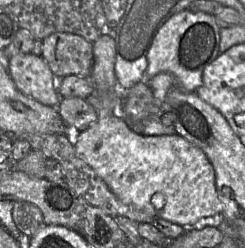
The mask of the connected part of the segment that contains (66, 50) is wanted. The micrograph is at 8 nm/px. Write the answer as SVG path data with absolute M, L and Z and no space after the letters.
M66 32L52 33L42 42L42 57L57 79L68 75L90 78L94 61L93 43Z

